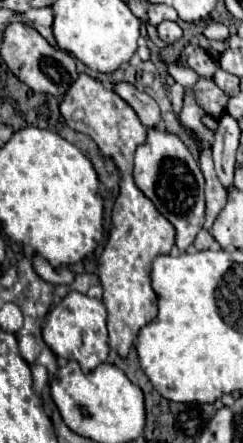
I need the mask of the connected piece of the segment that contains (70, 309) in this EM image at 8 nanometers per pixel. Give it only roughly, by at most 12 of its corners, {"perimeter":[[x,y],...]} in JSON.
{"perimeter":[[69,292],[43,340],[87,374],[107,360],[101,300]]}

